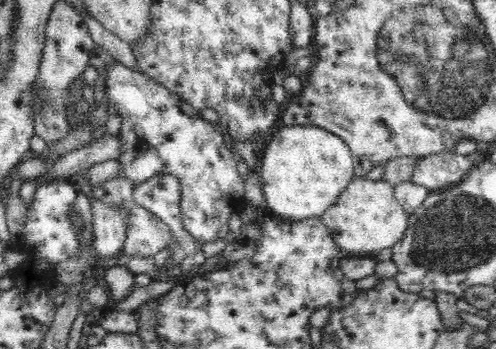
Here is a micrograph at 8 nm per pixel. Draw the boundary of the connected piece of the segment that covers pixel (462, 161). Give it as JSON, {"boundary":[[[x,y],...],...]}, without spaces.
{"boundary":[[[441,151],[420,157],[413,169],[413,183],[432,191],[445,190],[457,185],[479,163],[479,152],[469,156],[453,151]]]}

